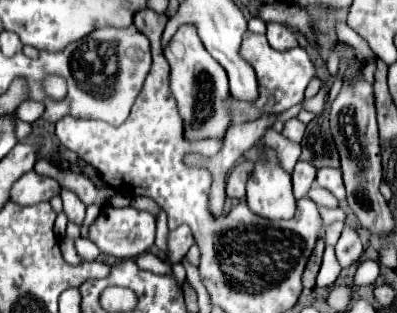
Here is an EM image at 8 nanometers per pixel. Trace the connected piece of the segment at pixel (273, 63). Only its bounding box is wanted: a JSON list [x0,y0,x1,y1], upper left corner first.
[231,32,315,122]

